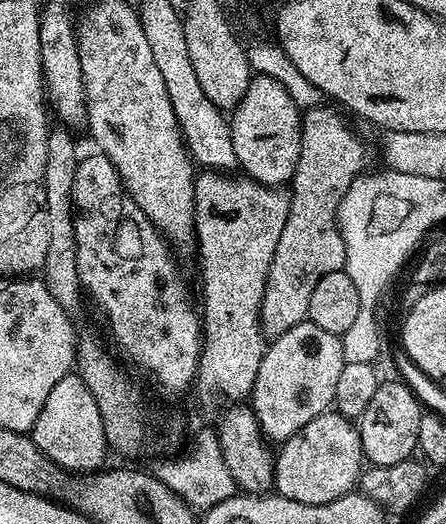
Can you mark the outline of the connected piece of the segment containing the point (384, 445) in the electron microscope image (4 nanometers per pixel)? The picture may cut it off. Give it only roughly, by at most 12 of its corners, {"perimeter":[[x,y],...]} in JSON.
{"perimeter":[[381,381],[358,420],[364,458],[398,465],[417,450],[422,404]]}

